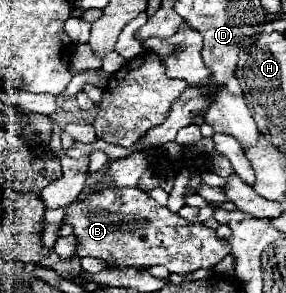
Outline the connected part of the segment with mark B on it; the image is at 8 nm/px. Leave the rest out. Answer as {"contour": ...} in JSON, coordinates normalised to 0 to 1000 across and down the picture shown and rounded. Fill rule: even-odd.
{"contour":[[[472,638],[360,645],[241,693],[220,720],[220,761],[241,761],[269,809],[269,877],[346,877],[374,911],[521,918],[570,904],[598,932],[647,939],[689,918],[738,918],[808,863],[801,823],[759,816],[752,782],[633,747]]]}

